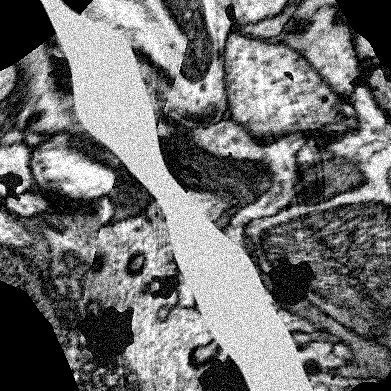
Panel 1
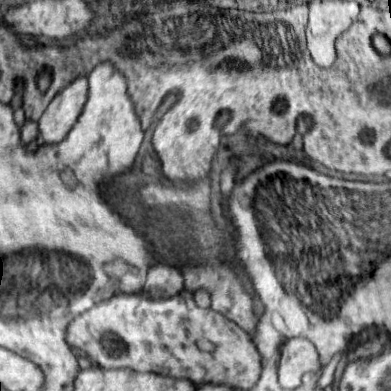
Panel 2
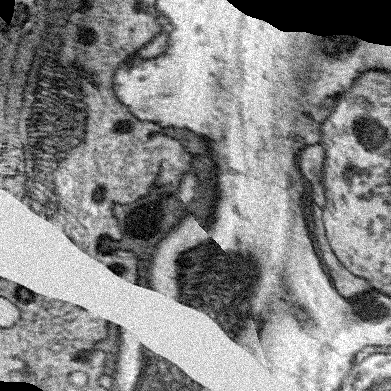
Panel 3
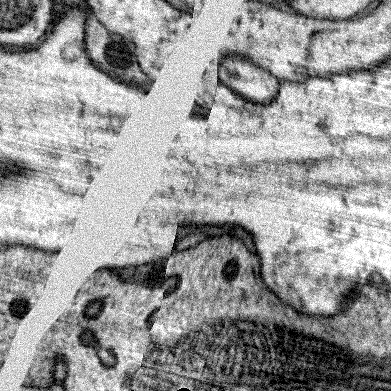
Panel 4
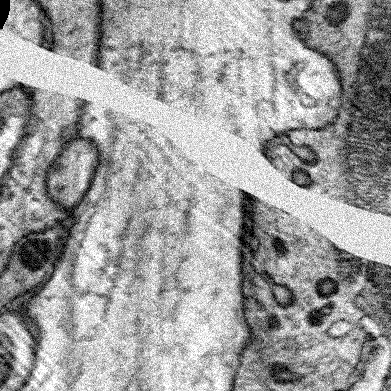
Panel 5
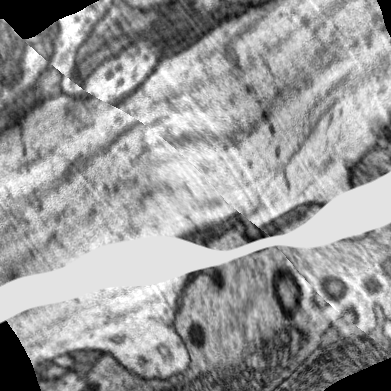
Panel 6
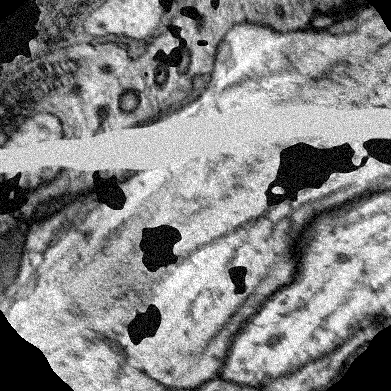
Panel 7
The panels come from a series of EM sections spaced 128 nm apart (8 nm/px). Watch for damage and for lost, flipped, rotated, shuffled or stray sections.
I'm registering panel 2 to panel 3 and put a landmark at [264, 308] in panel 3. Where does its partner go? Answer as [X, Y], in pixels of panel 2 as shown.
[313, 245]

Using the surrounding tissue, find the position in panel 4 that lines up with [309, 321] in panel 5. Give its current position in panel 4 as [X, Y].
[91, 340]

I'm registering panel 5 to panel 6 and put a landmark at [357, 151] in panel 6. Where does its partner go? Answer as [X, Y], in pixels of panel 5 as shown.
[226, 382]

